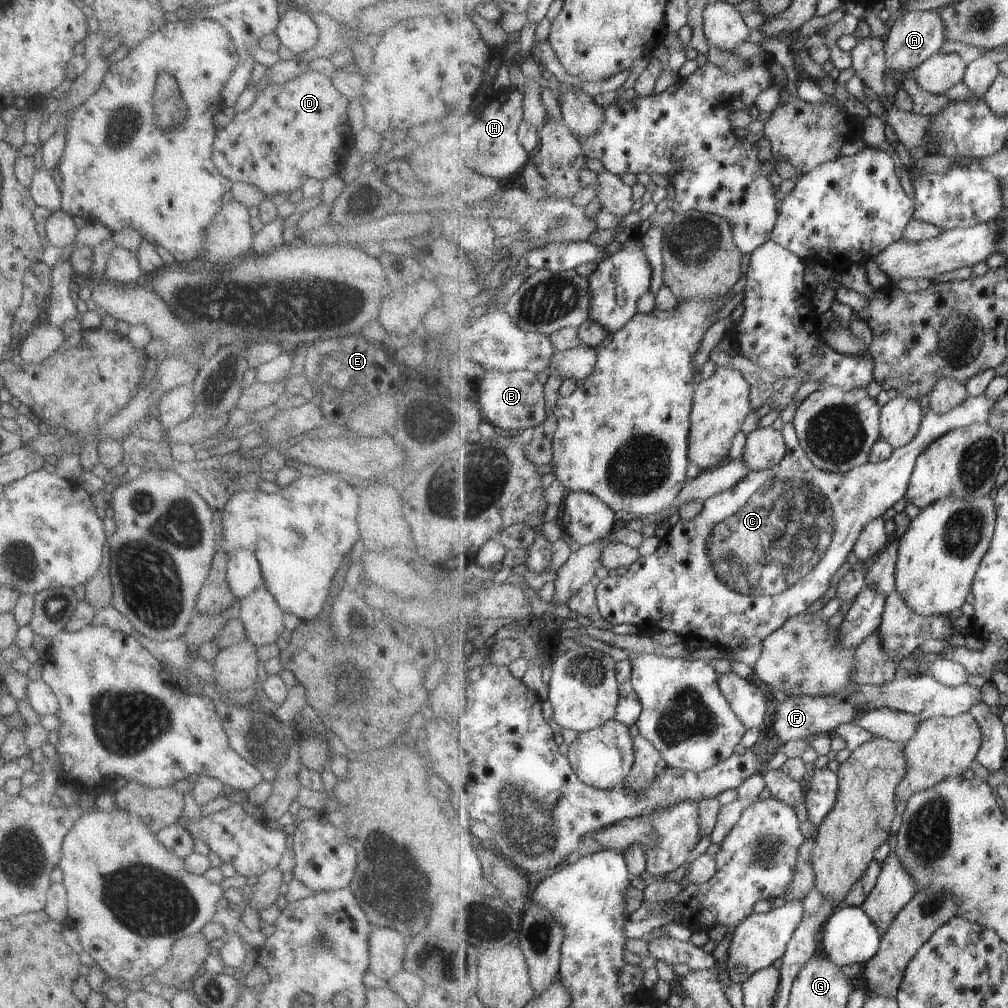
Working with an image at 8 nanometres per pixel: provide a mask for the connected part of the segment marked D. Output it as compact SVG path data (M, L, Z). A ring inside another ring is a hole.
M311 69L284 84L269 82L265 88L258 89L247 110L237 112L227 126L216 128L211 154L213 167L231 183L251 184L267 198L305 188L311 179L323 181L331 174L341 173L347 150L352 150L352 134L346 116L348 103L349 100L333 88L329 77Z

